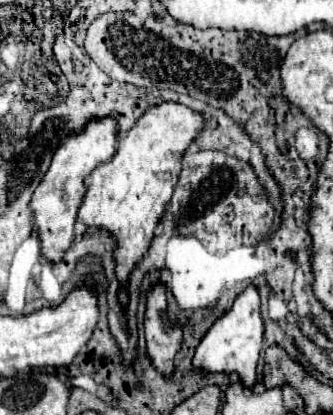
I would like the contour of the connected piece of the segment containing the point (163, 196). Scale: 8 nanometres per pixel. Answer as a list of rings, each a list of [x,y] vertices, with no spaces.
[[[167,101],[159,107],[151,107],[151,111],[145,111],[145,115],[127,133],[127,137],[119,141],[119,149],[113,159],[101,163],[85,179],[87,191],[83,195],[77,221],[91,231],[105,231],[115,239],[115,277],[121,287],[119,303],[123,309],[127,309],[129,303],[129,275],[151,245],[153,231],[173,195],[181,171],[181,157],[199,133],[199,127],[203,127],[203,115],[185,105]]]

